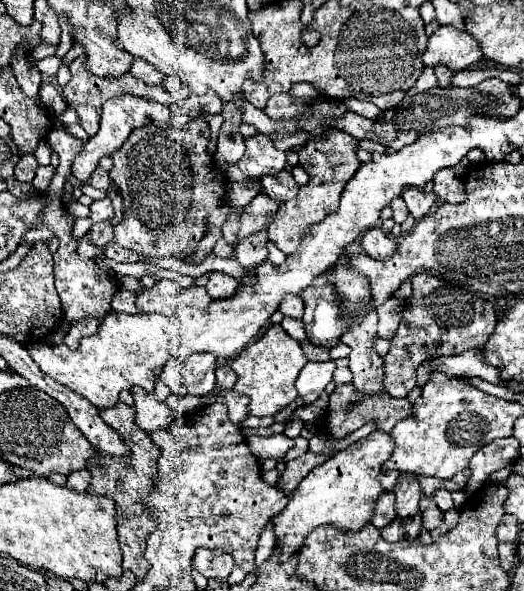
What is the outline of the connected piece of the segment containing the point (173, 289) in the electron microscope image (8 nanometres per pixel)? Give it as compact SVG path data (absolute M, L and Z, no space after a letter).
M163 279L154 288L146 288L136 296L136 308L140 314L173 316L184 307L207 308L211 301L204 286L182 288L174 280Z

